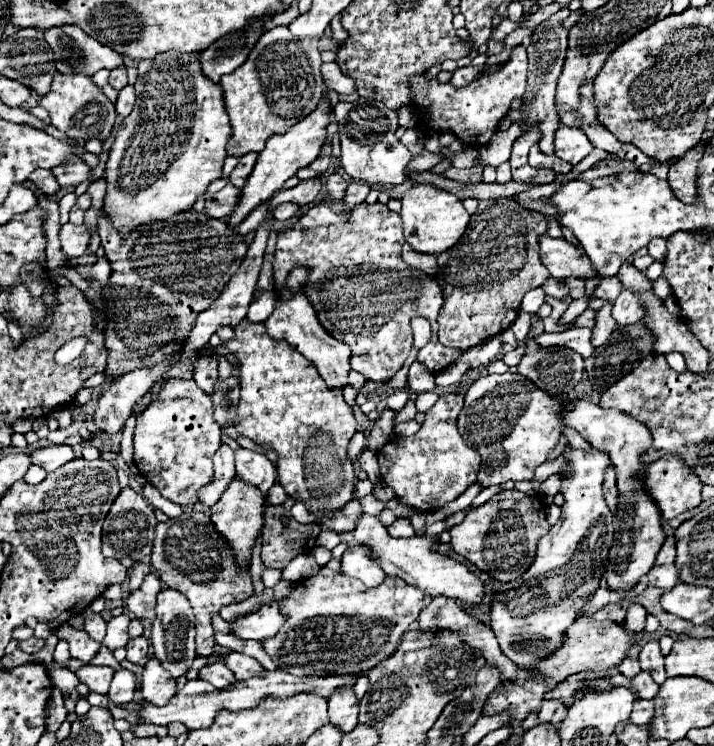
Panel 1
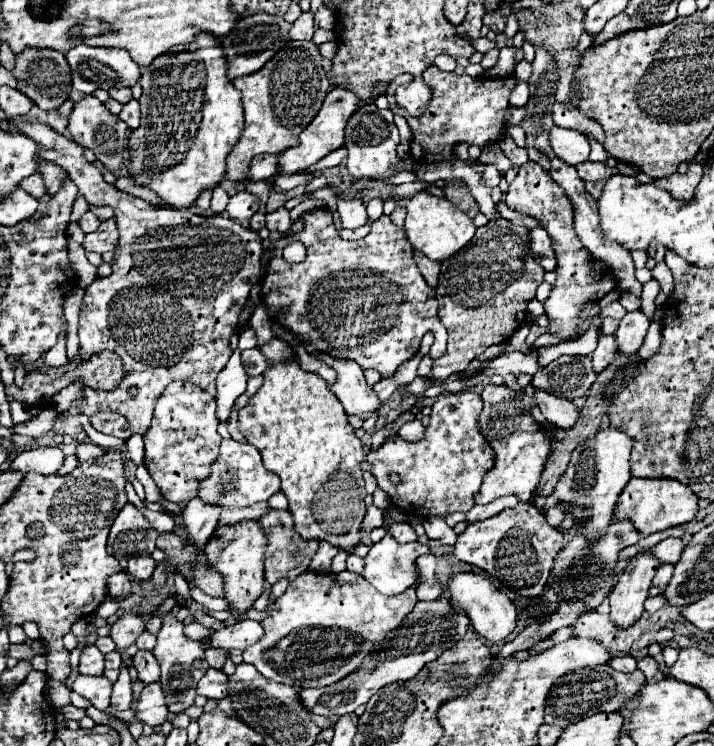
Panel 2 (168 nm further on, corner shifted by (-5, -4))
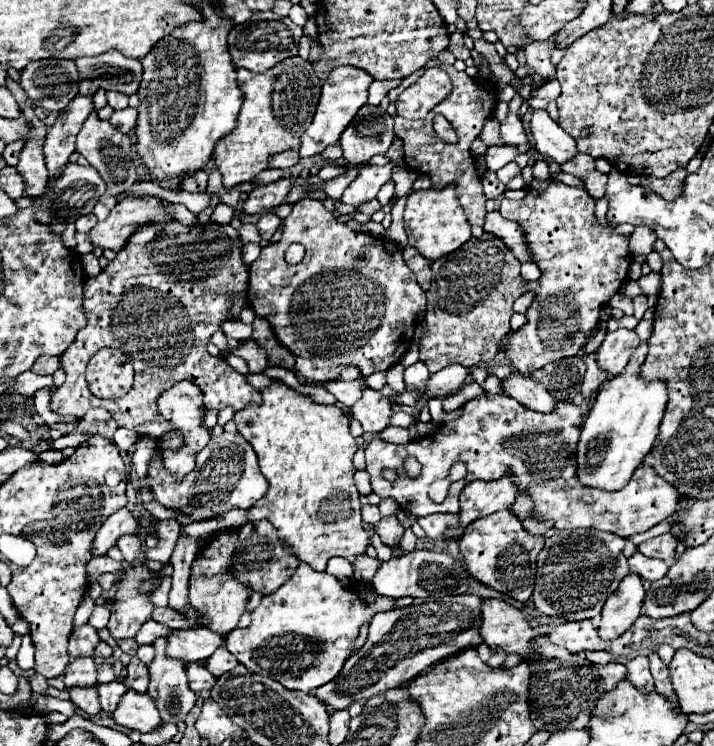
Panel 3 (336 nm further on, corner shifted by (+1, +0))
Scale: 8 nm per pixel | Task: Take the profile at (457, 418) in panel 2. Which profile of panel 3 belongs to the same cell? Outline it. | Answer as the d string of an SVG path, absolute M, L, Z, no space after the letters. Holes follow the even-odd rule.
M480 395L474 397L470 401L466 401L460 407L460 417L442 423L434 435L426 435L414 441L408 441L406 445L394 445L388 441L382 441L378 435L368 443L368 447L364 447L366 453L366 471L370 473L370 481L372 481L372 489L378 497L394 497L396 503L408 511L410 515L416 517L424 517L424 515L432 515L432 513L458 513L460 505L458 505L458 497L460 491L464 489L464 485L468 485L470 481L476 479L498 479L508 471L512 471L512 475L516 477L518 489L524 491L528 489L534 501L534 517L538 515L540 521L552 519L556 529L578 529L578 527L592 527L598 531L610 531L616 533L620 537L630 537L636 533L644 533L650 527L658 525L660 521L668 519L670 515L674 515L674 511L678 511L678 491L674 491L674 487L670 487L670 483L666 483L664 479L660 479L650 467L640 465L630 483L614 493L602 491L602 489L592 489L592 487L584 487L578 479L576 479L576 459L574 459L574 451L576 451L576 443L580 437L580 427L582 427L582 409L574 403L558 403L556 409L552 413L536 413L530 411L528 407L522 407L516 399L510 399L506 395ZM408 457L416 457L418 463L422 465L422 471L418 477L410 477L406 473L406 459ZM454 461L464 461L468 467L468 475L462 481L456 481L450 485L448 497L442 503L434 503L428 497L428 487L432 485L432 481L436 479L444 479L452 467ZM384 467L396 469L398 471L398 479L394 483L382 479L380 471Z

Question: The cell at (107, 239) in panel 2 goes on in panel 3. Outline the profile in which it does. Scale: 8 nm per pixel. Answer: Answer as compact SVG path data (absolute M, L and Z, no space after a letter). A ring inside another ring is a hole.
M126 197L110 211L108 219L98 223L88 235L94 247L120 251L136 227L156 221L166 223L172 215L160 207L156 197Z

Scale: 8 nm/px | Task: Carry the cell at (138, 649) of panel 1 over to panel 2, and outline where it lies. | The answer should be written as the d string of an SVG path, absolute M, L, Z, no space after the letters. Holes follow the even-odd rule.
M138 651L134 655L134 667L138 671L138 679L144 685L156 683L160 679L160 667L156 663L156 657L150 651Z

